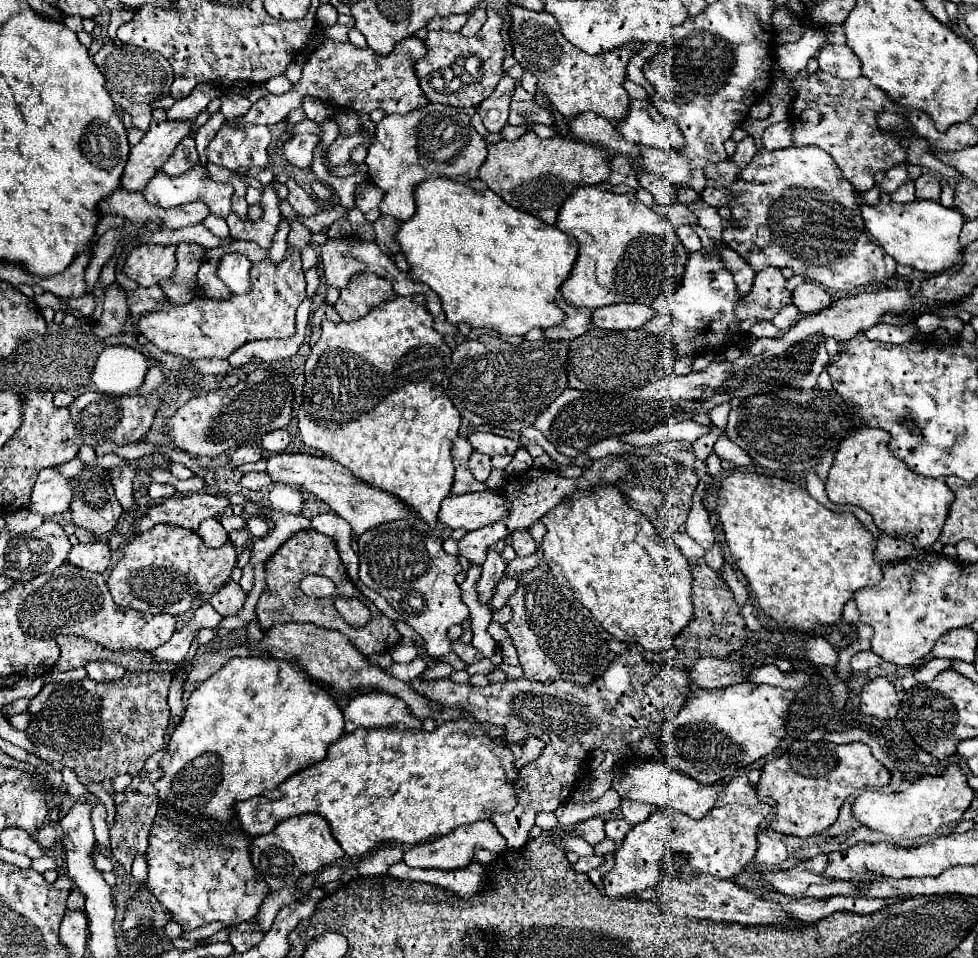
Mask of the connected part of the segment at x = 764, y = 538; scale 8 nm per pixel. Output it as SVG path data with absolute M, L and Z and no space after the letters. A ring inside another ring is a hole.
M734 471L718 489L716 513L734 557L734 565L744 573L762 611L788 629L810 633L822 625L834 625L842 617L846 601L854 591L872 587L882 579L882 569L874 561L874 537L852 513L832 513L814 501L796 483Z

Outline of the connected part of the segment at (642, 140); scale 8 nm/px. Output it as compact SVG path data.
M632 101L630 113L626 121L616 123L616 129L628 139L638 145L656 147L656 149L682 149L684 137L676 119L664 117L652 103L646 101Z

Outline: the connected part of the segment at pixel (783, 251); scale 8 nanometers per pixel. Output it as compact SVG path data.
M808 145L808 147L788 147L788 149L780 149L780 151L758 151L758 155L742 169L740 177L730 185L730 187L722 187L722 189L712 189L712 187L706 187L702 191L702 199L708 203L708 205L730 205L732 209L732 215L730 215L730 221L736 221L738 225L736 227L726 227L722 237L724 237L724 243L730 247L730 249L736 249L736 253L740 253L748 263L752 263L752 269L754 271L762 271L764 267L790 267L796 275L804 275L808 277L810 281L826 287L826 289L832 289L832 291L850 291L854 287L860 287L860 285L868 285L868 283L882 283L888 279L886 275L886 261L884 261L884 249L874 241L874 237L868 233L864 221L860 217L854 217L852 215L852 203L862 203L858 199L858 193L852 191L852 185L842 177L838 165L832 161L832 157L828 157L828 153L824 153L820 147L814 147L814 145Z

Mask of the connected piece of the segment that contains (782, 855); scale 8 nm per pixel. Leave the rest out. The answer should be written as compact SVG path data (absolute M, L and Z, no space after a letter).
M760 833L758 843L760 843L760 847L758 847L758 853L756 853L756 861L760 865L778 865L778 863L788 859L786 845L780 839L770 837L766 833Z

